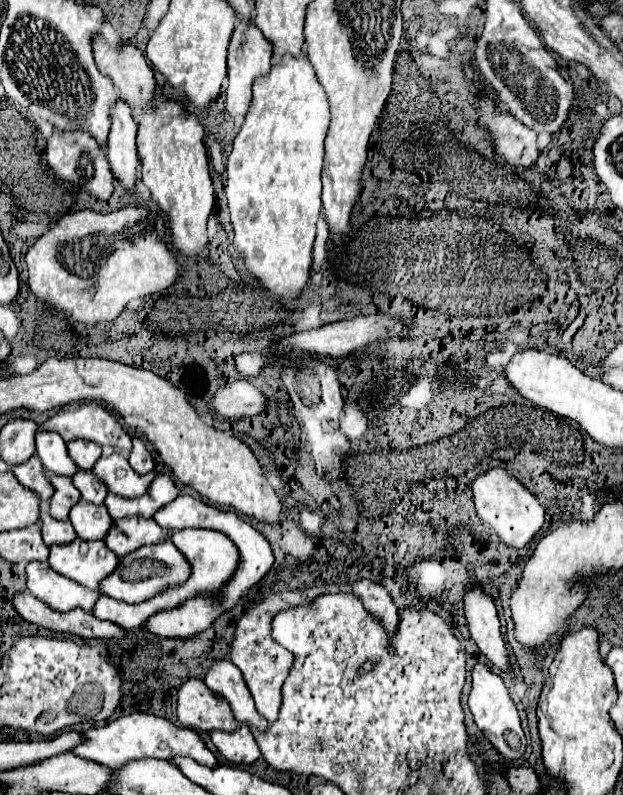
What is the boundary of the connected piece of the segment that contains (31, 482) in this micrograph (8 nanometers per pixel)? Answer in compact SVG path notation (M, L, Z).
M36 455L30 457L26 463L14 465L12 473L16 475L16 479L24 487L36 491L42 501L50 501L50 497L54 495L54 487L50 483L50 479L46 477L46 471L44 471L44 467L42 467L42 463L40 463L40 459Z

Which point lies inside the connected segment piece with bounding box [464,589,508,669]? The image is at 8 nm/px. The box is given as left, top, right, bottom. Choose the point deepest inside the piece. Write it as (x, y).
(480, 611)

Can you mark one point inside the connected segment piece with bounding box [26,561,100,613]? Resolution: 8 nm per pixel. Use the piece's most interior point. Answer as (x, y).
(61, 593)

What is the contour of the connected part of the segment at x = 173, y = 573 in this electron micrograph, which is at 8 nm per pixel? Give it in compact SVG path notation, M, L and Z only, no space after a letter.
M166 539L164 543L146 545L122 557L118 571L114 571L114 575L108 575L108 579L102 581L102 595L110 595L126 603L144 603L170 587L184 585L190 577L190 571L192 571L192 565L186 559L186 555L178 551L178 547L174 547L170 539Z

